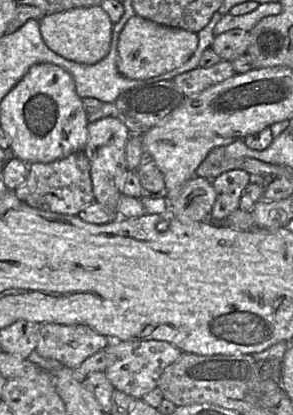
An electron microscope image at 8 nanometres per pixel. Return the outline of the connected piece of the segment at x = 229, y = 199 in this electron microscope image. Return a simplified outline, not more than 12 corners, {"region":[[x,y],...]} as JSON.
{"region":[[230,170],[211,182],[216,200],[210,219],[225,224],[239,209],[250,174]]}

